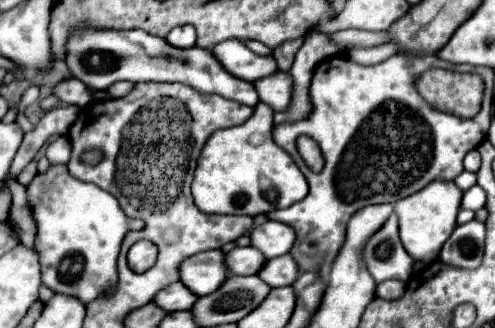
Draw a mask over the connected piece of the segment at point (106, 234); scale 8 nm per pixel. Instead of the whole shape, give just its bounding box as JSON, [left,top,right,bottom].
[28,166,144,304]

